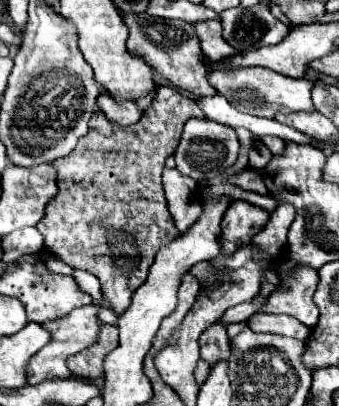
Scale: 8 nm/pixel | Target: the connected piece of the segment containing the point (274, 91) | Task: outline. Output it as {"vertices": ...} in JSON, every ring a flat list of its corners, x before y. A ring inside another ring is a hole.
{"vertices":[[250,68,250,70,212,70,210,72,210,84,240,112,262,116,262,118,274,118,278,112,290,114,290,112,310,112,314,110,310,90,314,88,314,80,306,78,288,78,278,72,272,72,268,68]]}

